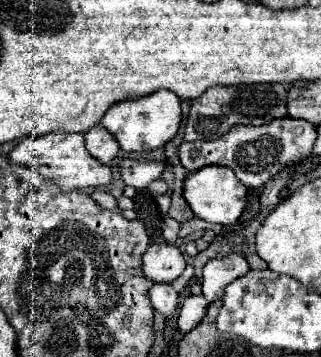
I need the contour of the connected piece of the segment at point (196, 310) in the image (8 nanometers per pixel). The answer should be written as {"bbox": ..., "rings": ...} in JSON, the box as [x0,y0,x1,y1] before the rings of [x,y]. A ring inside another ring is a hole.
{"bbox":[178,295,208,333],"rings":[[[190,295],[190,297],[186,297],[182,307],[180,307],[178,329],[182,333],[188,333],[192,327],[196,327],[200,323],[200,319],[204,317],[206,307],[208,307],[208,301],[204,299],[204,295]]]}

